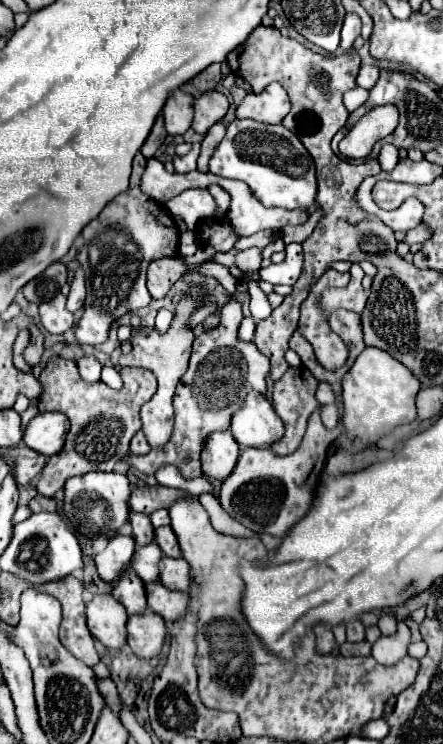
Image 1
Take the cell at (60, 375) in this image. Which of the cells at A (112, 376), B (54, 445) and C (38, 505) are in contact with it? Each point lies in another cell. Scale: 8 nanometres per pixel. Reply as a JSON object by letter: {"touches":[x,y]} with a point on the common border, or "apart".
{"A":{"touches":[110,386]},"B":{"touches":[67,431]},"C":{"touches":[45,495]}}

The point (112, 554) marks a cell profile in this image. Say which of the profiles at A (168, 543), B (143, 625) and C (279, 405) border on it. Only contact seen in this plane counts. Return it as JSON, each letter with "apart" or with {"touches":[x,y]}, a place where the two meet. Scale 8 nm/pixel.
{"A":"apart","B":"apart","C":"apart"}

